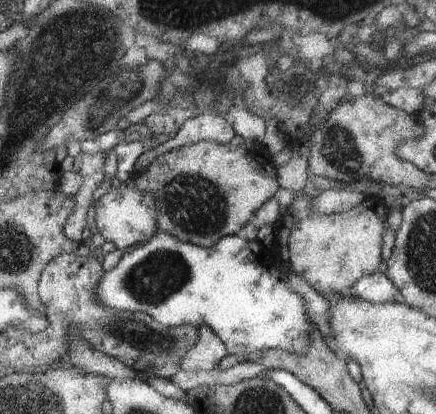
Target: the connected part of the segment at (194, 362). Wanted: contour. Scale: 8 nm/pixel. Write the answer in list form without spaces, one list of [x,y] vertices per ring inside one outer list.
[[[205,323],[200,328],[200,343],[184,358],[182,369],[187,372],[218,370],[221,361],[227,355],[221,337]]]

